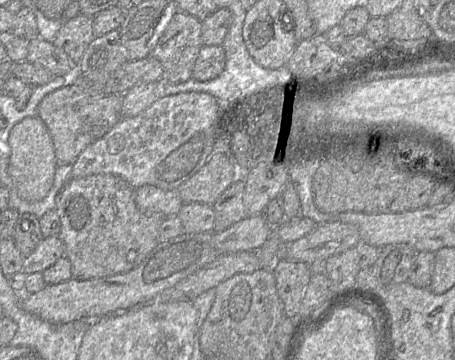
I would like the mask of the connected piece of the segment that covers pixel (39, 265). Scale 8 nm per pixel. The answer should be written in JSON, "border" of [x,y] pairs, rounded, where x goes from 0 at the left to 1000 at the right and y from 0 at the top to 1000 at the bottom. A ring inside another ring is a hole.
{"border":[[[127,656],[95,661],[79,692],[51,722],[48,756],[64,764],[99,753],[143,711],[138,672]]]}

